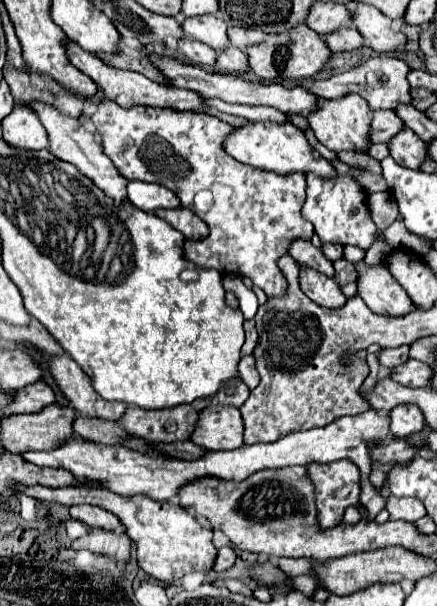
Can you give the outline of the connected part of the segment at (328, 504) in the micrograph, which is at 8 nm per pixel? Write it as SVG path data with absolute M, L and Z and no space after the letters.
M335 461L331 465L307 465L307 469L317 489L319 525L339 525L345 509L359 503L361 487L357 465L351 461Z

